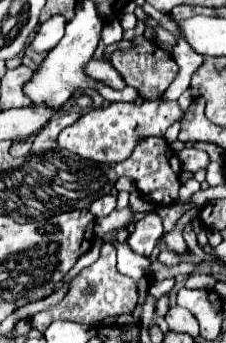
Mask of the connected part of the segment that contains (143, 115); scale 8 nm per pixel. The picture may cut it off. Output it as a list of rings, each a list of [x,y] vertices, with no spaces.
[[[144,101],[140,105],[136,103],[110,103],[108,107],[98,107],[86,111],[76,123],[62,129],[58,135],[58,145],[62,149],[68,149],[74,155],[80,155],[84,159],[96,161],[96,163],[122,163],[130,157],[130,153],[136,149],[136,145],[152,135],[164,135],[166,129],[180,119],[182,111],[176,101]]]

